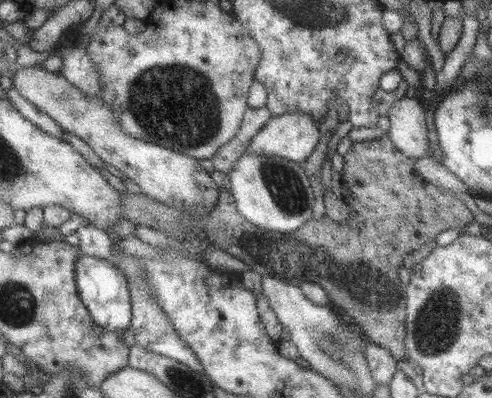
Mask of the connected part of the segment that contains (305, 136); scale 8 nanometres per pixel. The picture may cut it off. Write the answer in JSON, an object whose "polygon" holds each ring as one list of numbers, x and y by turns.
{"polygon":[[293,112,281,116,268,116,261,130,247,143,245,153,253,156,278,156,294,163,303,163,319,140,319,122,304,112]]}

